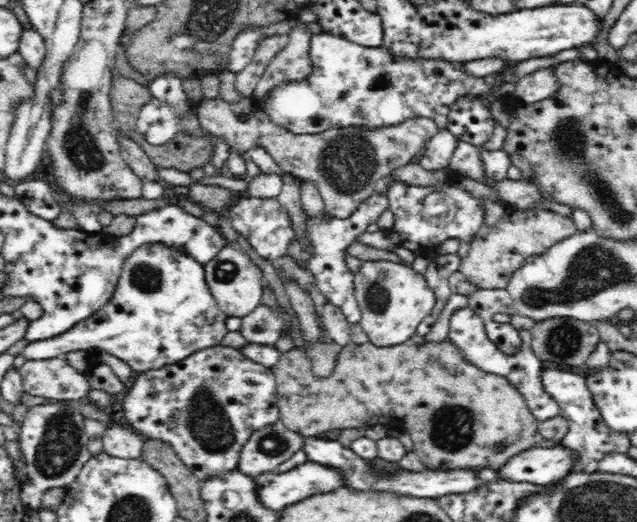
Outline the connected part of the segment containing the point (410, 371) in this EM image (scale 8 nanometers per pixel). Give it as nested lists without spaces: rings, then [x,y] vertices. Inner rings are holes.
[[[449,338],[440,343],[392,346],[377,346],[372,342],[354,344],[349,341],[338,353],[333,372],[323,378],[314,376],[304,349],[295,347],[282,352],[278,363],[271,367],[271,370],[277,382],[279,419],[286,429],[297,430],[298,434],[305,435],[306,439],[322,436],[331,429],[343,430],[388,423],[393,416],[396,421],[402,423],[402,430],[412,438],[413,453],[418,455],[422,464],[426,463],[426,467],[431,470],[451,472],[476,470],[472,467],[480,467],[482,463],[482,470],[492,467],[498,471],[506,461],[510,461],[510,457],[534,448],[537,443],[539,423],[534,414],[530,413],[524,396],[506,377],[488,373],[470,362],[464,357],[460,346],[449,341]],[[486,435],[488,459],[482,459],[486,451],[482,451],[480,443],[486,441]]]

